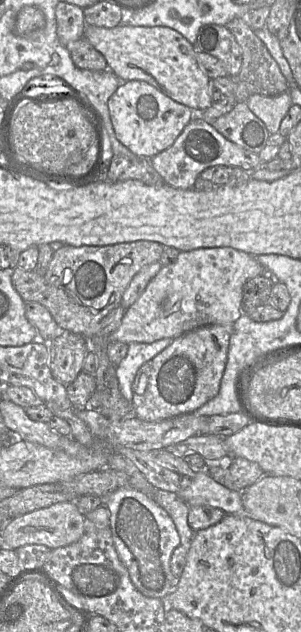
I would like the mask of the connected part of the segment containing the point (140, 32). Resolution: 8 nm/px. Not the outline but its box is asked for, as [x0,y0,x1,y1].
[83,25,213,110]

